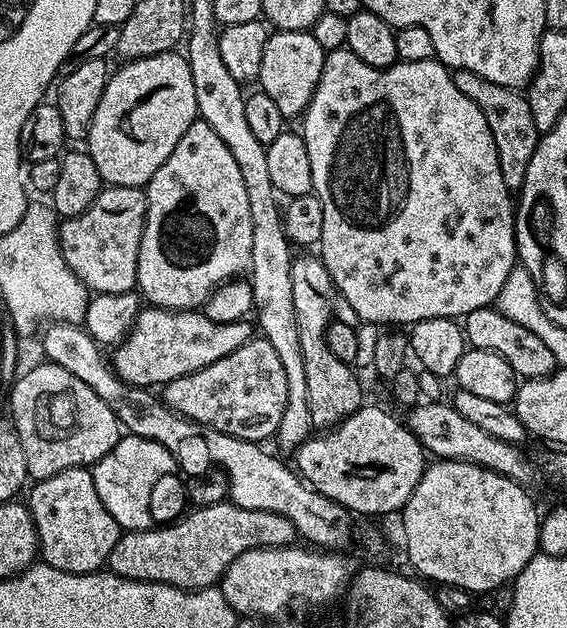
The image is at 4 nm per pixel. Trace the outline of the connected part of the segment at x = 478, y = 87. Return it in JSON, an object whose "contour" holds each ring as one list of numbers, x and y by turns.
{"contour":[[456,70,453,82,479,111,483,111,483,119,487,119,487,127,491,127,491,139,495,139,495,151,499,155,499,171,503,171,503,183,507,183,510,191,519,191,523,187,523,179,527,175,527,166,531,163,531,155,535,155,535,147,539,134,535,118,531,115,529,98,524,92,508,89,499,83,491,83,491,79,483,79,483,75,475,75,475,71]]}

